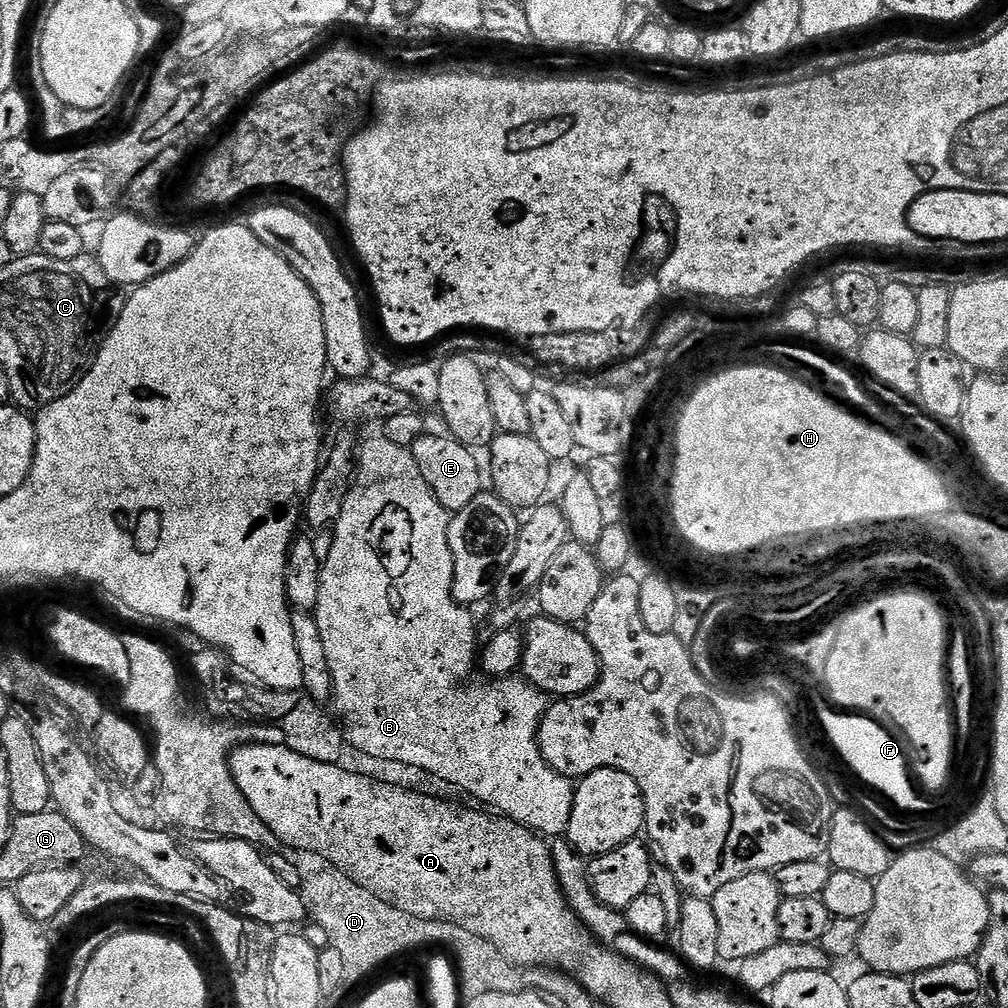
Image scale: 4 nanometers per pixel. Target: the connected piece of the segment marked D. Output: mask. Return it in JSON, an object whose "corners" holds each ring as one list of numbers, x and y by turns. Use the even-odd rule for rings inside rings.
{"corners":[[287,849,285,856,301,877,299,893,304,909,321,925,330,937,329,947,334,948,343,959,343,975,336,987,347,989,388,960,420,946,425,948,450,947,458,952,462,967,457,970,461,995,468,999,486,993,516,993,525,989,525,973,519,965,508,962,492,942,472,934,457,923,438,919,418,918,404,910,390,906,370,890,358,885,344,871,338,870,329,859,313,851]]}

